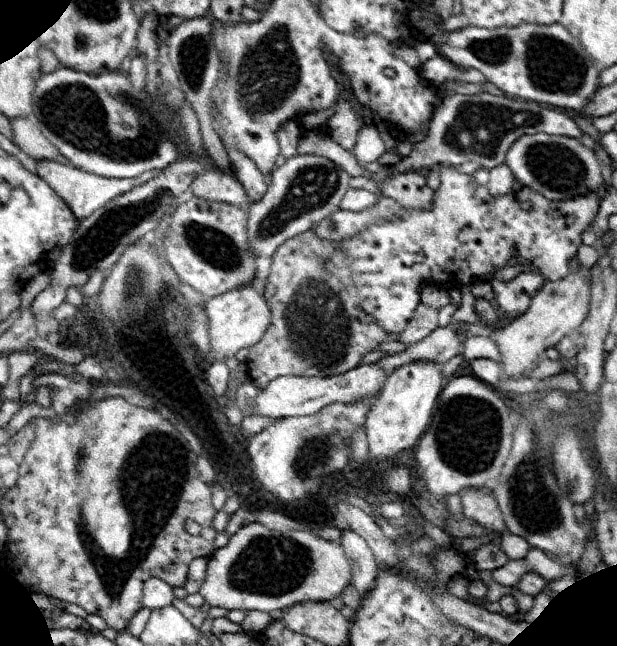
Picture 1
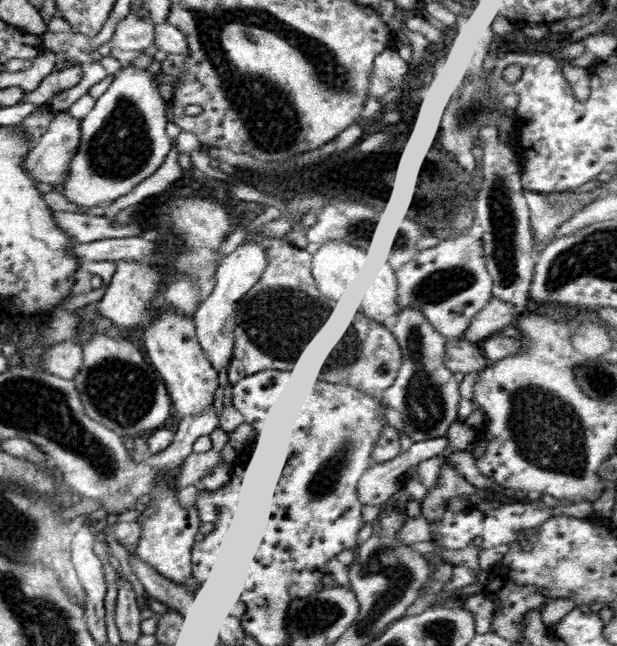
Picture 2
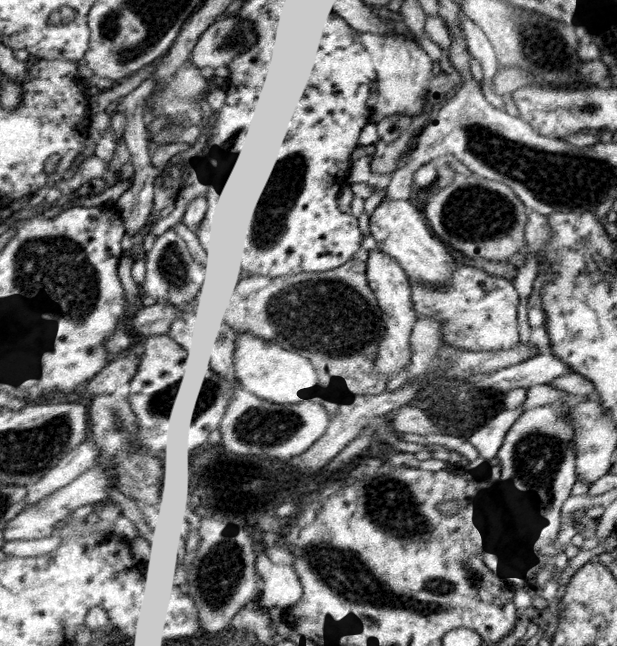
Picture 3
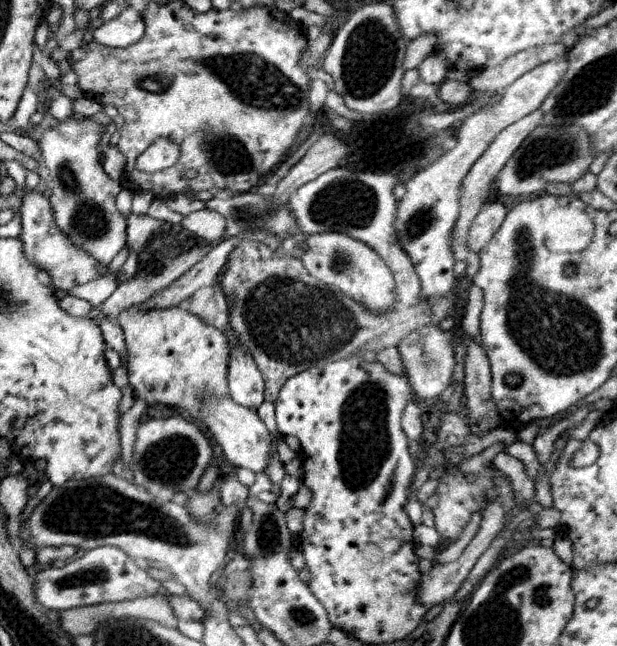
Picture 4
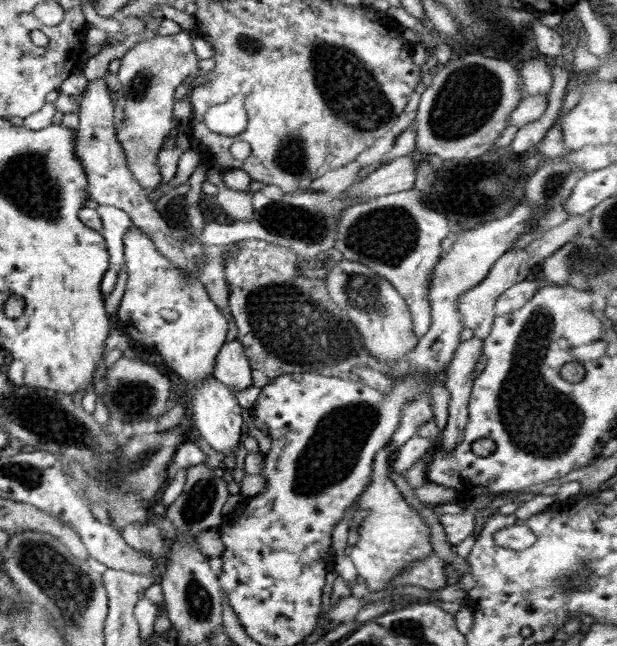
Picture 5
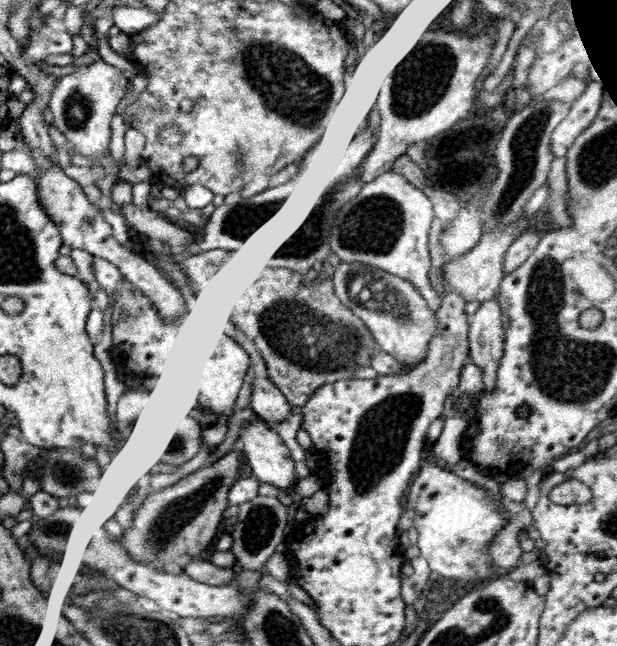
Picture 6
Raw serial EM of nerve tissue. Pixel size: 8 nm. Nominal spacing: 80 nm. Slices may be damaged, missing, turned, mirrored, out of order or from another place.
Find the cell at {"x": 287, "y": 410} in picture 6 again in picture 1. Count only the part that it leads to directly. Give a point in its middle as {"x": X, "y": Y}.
{"x": 290, "y": 395}

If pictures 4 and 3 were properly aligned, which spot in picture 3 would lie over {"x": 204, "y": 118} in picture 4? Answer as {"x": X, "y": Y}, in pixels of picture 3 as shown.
{"x": 399, "y": 539}

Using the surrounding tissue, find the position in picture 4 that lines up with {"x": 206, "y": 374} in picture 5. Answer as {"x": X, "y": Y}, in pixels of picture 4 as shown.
{"x": 229, "y": 408}

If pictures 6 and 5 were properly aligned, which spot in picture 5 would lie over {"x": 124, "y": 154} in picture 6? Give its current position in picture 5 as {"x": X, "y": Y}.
{"x": 179, "y": 127}

